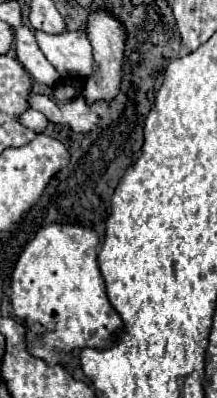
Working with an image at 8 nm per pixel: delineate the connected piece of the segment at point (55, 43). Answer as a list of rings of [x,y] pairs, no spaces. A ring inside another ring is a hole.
[[[83,30],[63,32],[63,34],[35,32],[35,36],[39,48],[63,78],[87,80],[91,76],[93,72],[91,44]]]

